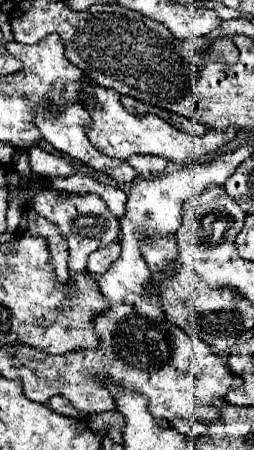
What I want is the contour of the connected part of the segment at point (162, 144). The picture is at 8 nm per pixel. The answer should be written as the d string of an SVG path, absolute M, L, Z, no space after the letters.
M84 80L84 84L92 92L92 98L96 98L96 102L86 104L90 118L92 118L92 128L88 128L88 138L90 138L90 142L96 150L100 150L100 152L104 152L112 158L126 160L132 154L148 154L148 156L162 156L168 162L176 162L176 164L200 162L200 158L204 158L206 154L220 152L238 134L238 128L228 128L228 130L222 130L222 132L208 130L204 136L192 136L192 134L176 130L172 124L164 122L158 116L152 116L152 114L134 116L134 114L126 112L120 104L118 92L110 90L110 88L96 86L88 80Z

